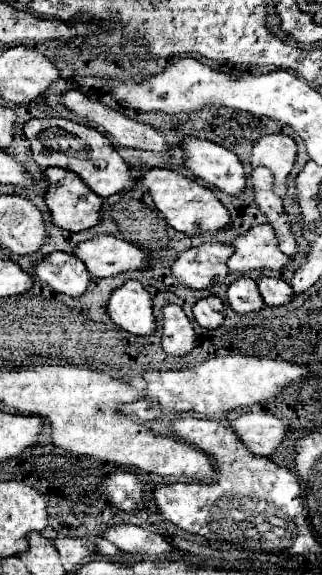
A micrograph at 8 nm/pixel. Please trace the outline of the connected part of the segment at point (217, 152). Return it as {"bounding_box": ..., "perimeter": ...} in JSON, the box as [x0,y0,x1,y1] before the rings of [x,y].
{"bounding_box":[180,137,248,197],"perimeter":[[[184,137],[180,147],[186,153],[186,169],[194,177],[234,197],[244,193],[248,175],[238,155],[198,137]]]}

